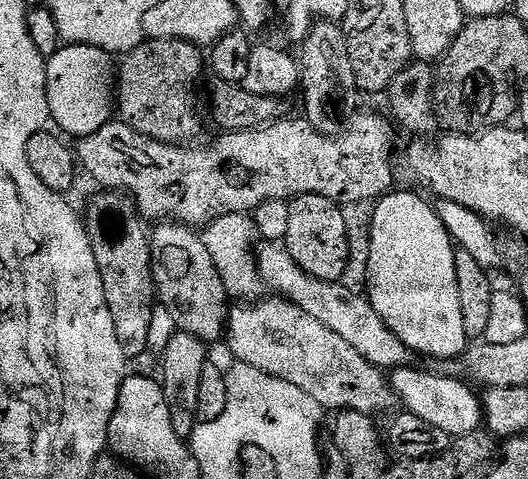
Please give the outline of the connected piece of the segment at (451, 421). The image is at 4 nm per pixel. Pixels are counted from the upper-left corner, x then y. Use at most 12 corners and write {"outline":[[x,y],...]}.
{"outline":[[396,369],[398,404],[448,438],[480,432],[480,394],[466,380]]}

